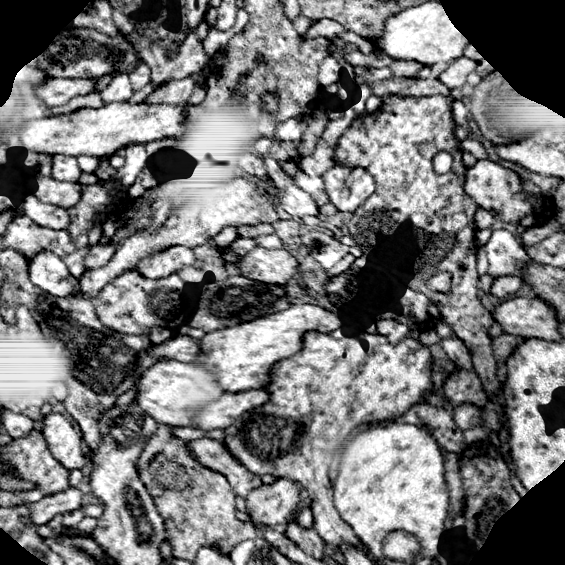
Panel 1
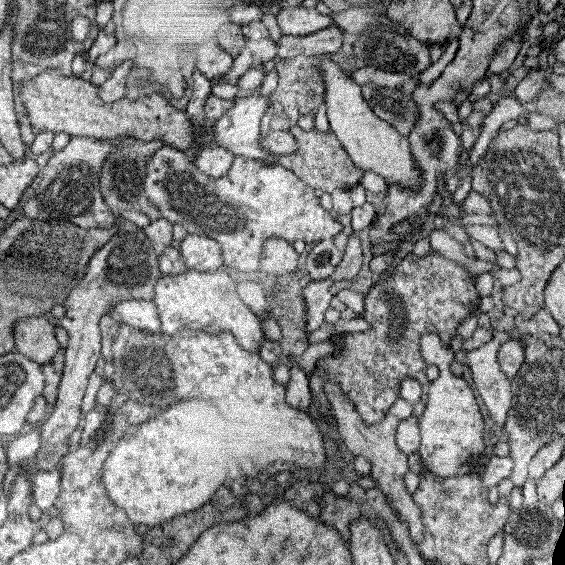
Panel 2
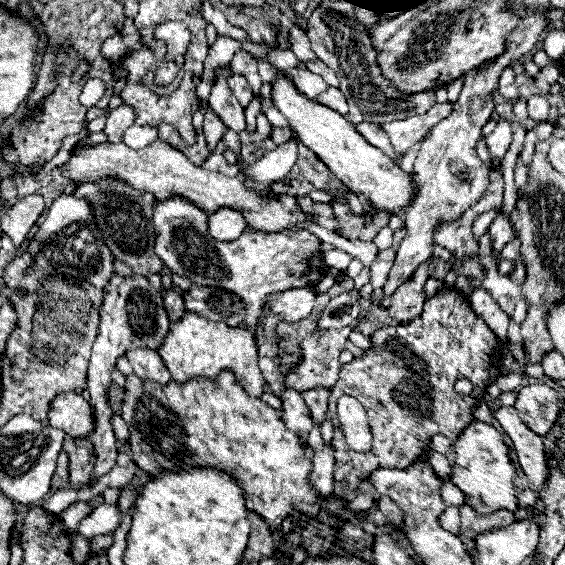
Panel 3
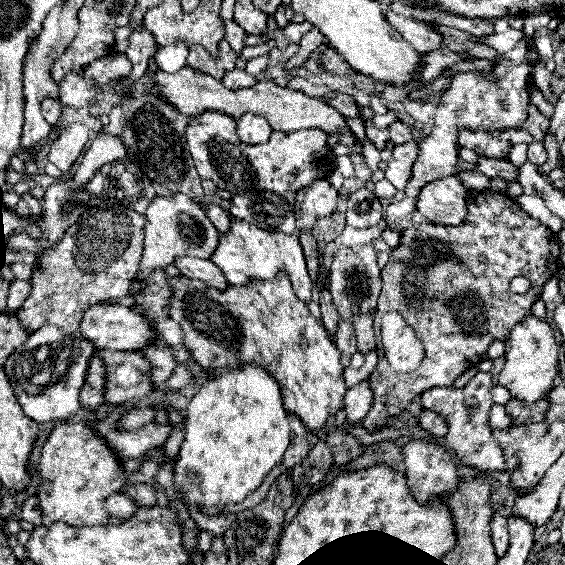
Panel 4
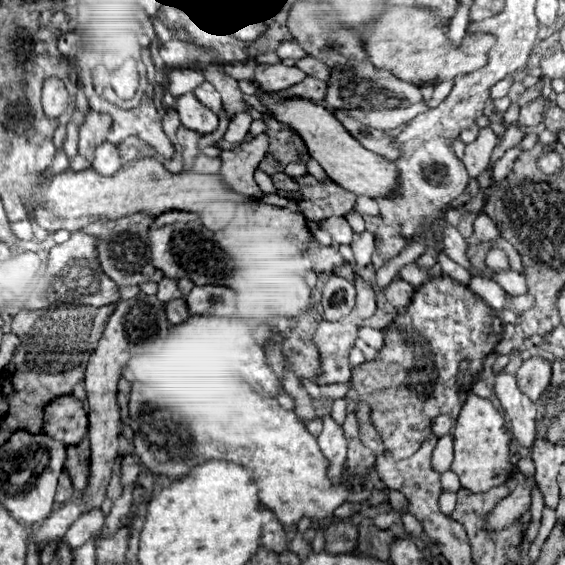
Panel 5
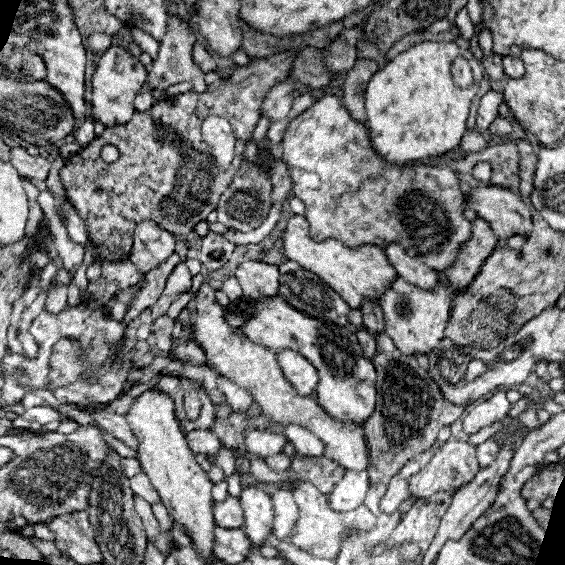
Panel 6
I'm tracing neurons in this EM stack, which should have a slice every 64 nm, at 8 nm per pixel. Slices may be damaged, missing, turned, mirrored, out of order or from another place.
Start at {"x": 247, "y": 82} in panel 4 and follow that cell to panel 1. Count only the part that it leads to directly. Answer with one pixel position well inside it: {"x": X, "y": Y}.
{"x": 100, "y": 255}

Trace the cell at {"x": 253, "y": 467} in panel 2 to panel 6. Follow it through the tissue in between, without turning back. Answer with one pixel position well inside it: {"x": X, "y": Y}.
{"x": 355, "y": 200}

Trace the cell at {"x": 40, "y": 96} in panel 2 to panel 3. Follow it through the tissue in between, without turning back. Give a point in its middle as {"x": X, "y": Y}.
{"x": 162, "y": 170}

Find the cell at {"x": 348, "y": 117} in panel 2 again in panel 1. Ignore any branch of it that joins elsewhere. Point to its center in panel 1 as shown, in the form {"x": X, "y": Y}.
{"x": 101, "y": 132}

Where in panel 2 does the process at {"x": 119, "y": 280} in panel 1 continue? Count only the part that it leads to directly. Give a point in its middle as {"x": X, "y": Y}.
{"x": 254, "y": 201}

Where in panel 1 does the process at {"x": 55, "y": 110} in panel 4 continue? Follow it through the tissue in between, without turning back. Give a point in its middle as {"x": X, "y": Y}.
{"x": 18, "y": 426}

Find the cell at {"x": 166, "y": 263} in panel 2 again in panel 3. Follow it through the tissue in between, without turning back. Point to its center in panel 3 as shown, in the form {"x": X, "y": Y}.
{"x": 175, "y": 305}

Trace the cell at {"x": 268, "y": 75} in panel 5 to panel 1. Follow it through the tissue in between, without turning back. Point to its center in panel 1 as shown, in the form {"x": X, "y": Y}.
{"x": 120, "y": 90}

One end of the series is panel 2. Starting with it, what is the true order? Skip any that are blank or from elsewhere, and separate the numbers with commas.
2, 5, 3, 4, 6, 1

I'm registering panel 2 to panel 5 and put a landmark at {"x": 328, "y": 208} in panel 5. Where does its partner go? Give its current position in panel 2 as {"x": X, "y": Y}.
{"x": 332, "y": 176}

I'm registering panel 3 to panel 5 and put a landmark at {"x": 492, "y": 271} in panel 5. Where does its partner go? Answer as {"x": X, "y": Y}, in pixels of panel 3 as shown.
{"x": 499, "y": 289}

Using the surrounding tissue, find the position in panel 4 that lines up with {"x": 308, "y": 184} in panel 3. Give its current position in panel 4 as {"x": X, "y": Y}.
{"x": 324, "y": 78}

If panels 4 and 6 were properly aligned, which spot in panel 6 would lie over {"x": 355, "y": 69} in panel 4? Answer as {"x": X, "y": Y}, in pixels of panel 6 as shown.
{"x": 175, "y": 394}

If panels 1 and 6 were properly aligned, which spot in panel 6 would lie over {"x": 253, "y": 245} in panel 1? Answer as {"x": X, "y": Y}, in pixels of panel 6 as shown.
{"x": 243, "y": 301}

